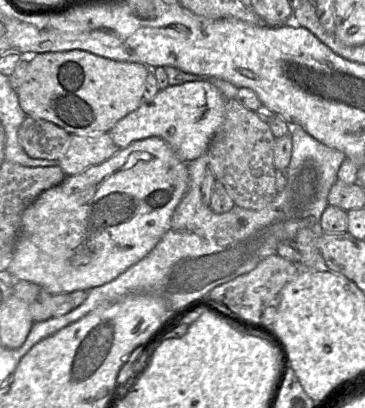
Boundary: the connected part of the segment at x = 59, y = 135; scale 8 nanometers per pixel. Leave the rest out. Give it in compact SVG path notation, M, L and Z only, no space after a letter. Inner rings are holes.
M27 116L18 128L18 140L33 159L58 161L68 148L71 136L57 125Z

